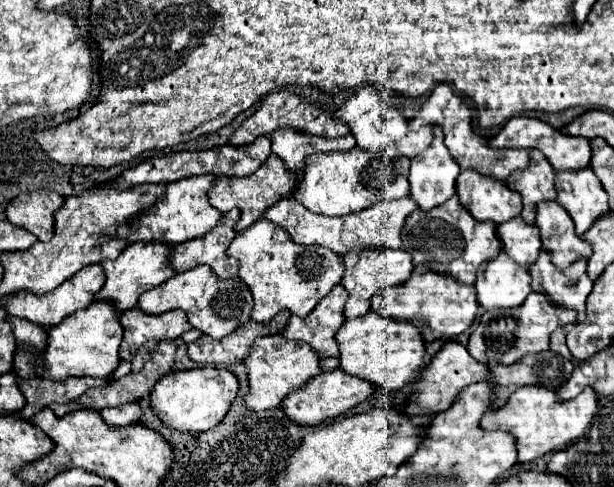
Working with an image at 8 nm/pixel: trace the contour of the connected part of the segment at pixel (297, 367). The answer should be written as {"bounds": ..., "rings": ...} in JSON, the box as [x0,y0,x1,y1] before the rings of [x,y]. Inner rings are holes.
{"bounds":[243,333,321,411],"rings":[[[281,333],[255,339],[251,353],[245,357],[243,363],[249,373],[249,395],[245,397],[245,405],[253,411],[279,407],[287,395],[321,373],[319,353],[315,353],[315,349],[311,349],[309,345],[285,339]]]}

